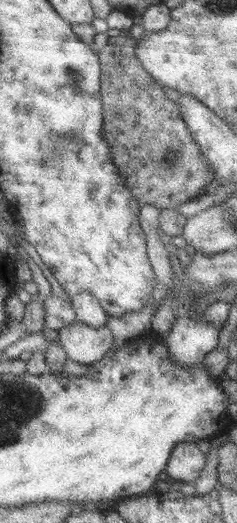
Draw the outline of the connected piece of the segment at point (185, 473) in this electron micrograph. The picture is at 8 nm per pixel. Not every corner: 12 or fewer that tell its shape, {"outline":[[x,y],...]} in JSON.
{"outline":[[179,443],[167,474],[197,484],[209,463],[198,443]]}

